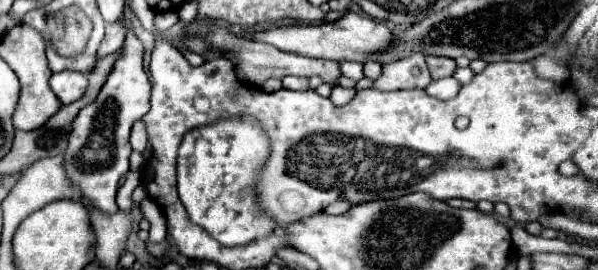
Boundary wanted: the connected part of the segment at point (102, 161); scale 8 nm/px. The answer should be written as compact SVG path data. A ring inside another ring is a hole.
M127 27L121 55L115 59L97 99L79 111L69 135L69 147L65 151L65 169L69 179L81 189L89 205L99 207L105 213L117 211L117 183L129 171L131 125L149 111L151 81L143 67L143 55L143 43L133 29Z

